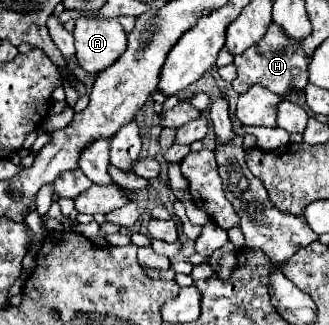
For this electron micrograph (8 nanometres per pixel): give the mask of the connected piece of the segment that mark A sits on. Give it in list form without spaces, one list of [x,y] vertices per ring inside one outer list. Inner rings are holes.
[[[76,19],[76,59],[86,73],[108,69],[126,49],[126,33],[118,19]]]

